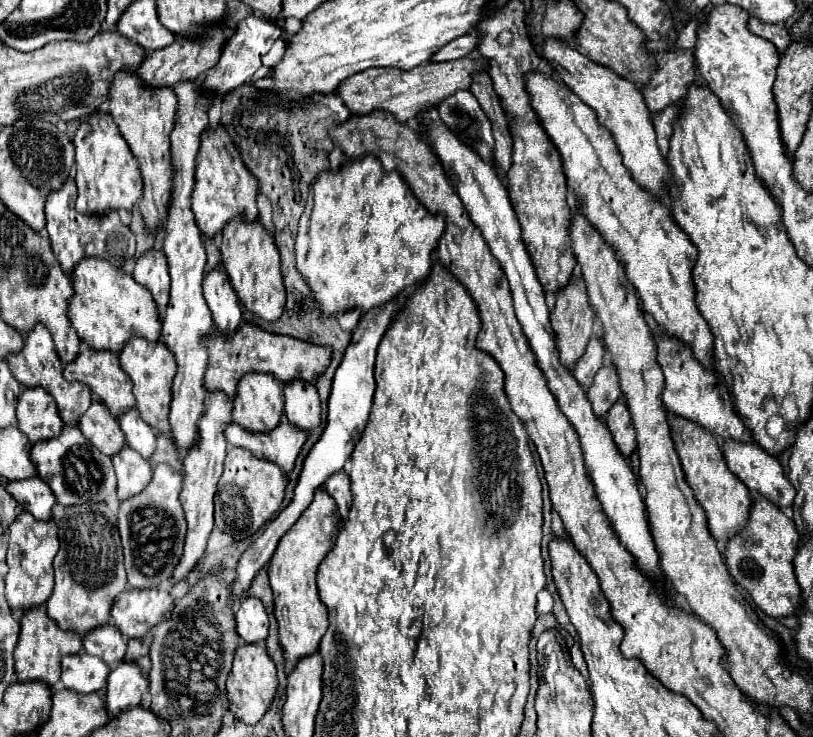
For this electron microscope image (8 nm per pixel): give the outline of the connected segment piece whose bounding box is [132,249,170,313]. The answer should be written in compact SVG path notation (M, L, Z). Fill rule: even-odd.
M150 249L148 253L144 253L136 261L132 277L136 283L144 285L152 293L160 313L164 313L170 293L170 275L168 275L168 263L164 253L160 249Z

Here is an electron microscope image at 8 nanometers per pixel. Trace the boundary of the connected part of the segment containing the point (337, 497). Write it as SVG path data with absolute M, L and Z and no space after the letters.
M344 471L332 475L326 485L324 485L326 493L336 501L336 507L338 507L338 515L342 521L346 521L348 517L348 509L352 505L352 493L350 493L350 479Z

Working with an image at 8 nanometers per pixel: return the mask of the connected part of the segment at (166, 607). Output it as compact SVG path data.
M126 589L114 599L112 619L118 631L126 639L132 639L132 637L144 637L152 627L166 621L172 615L172 609L174 609L174 599L162 589Z

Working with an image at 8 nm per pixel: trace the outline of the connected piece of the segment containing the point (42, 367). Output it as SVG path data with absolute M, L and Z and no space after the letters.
M36 325L36 329L28 333L24 349L20 353L16 353L14 357L8 357L6 361L8 361L10 371L14 373L16 381L20 381L24 387L44 387L56 399L58 415L62 417L64 425L76 425L78 417L90 407L90 403L92 403L90 389L86 389L86 385L68 383L62 377L64 365L58 359L58 353L56 353L54 343L52 343L52 335L50 335L50 331L44 325Z

